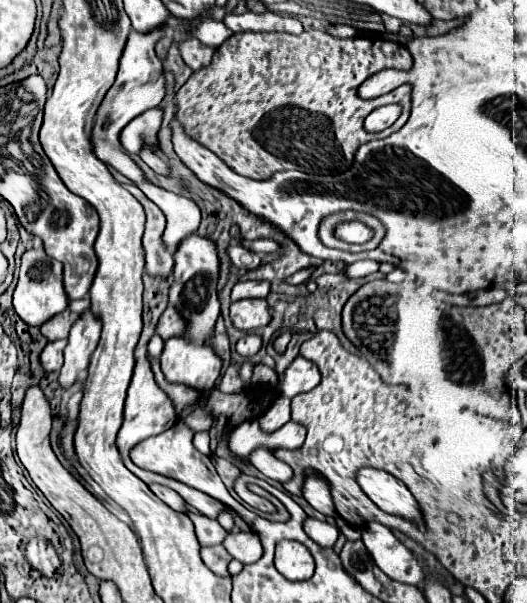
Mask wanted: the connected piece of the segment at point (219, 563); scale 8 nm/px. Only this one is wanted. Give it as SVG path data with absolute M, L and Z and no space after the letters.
M215 545L215 547L203 547L201 549L201 557L205 561L205 565L217 573L217 575L229 575L227 573L227 565L231 561L231 555L227 553L227 549L223 545Z

